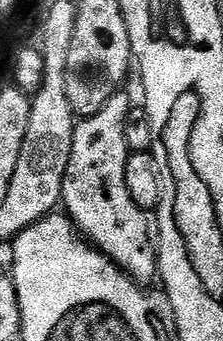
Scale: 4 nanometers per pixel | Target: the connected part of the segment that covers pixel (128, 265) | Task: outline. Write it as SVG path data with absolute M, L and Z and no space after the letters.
M125 90L117 91L92 117L82 119L74 128L72 157L63 179L61 206L75 228L97 251L116 264L136 283L150 285L158 275L158 252L152 242L152 227L146 224L147 212L132 201L128 193L126 166L131 157L124 141L124 125L130 120L132 104Z

